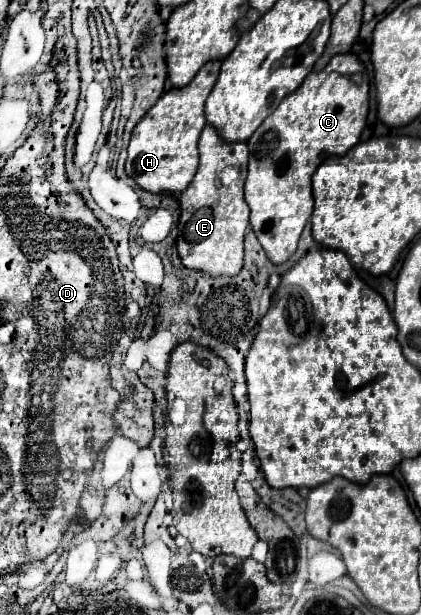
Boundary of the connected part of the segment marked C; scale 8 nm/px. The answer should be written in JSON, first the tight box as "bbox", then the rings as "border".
{"bbox":[244,55,370,265],"border":[[[334,55],[320,73],[308,73],[304,83],[248,139],[250,161],[244,199],[250,207],[250,227],[274,265],[288,261],[296,251],[302,229],[312,215],[312,173],[328,155],[344,155],[360,141],[368,115],[368,91],[370,83],[356,55]]]}

